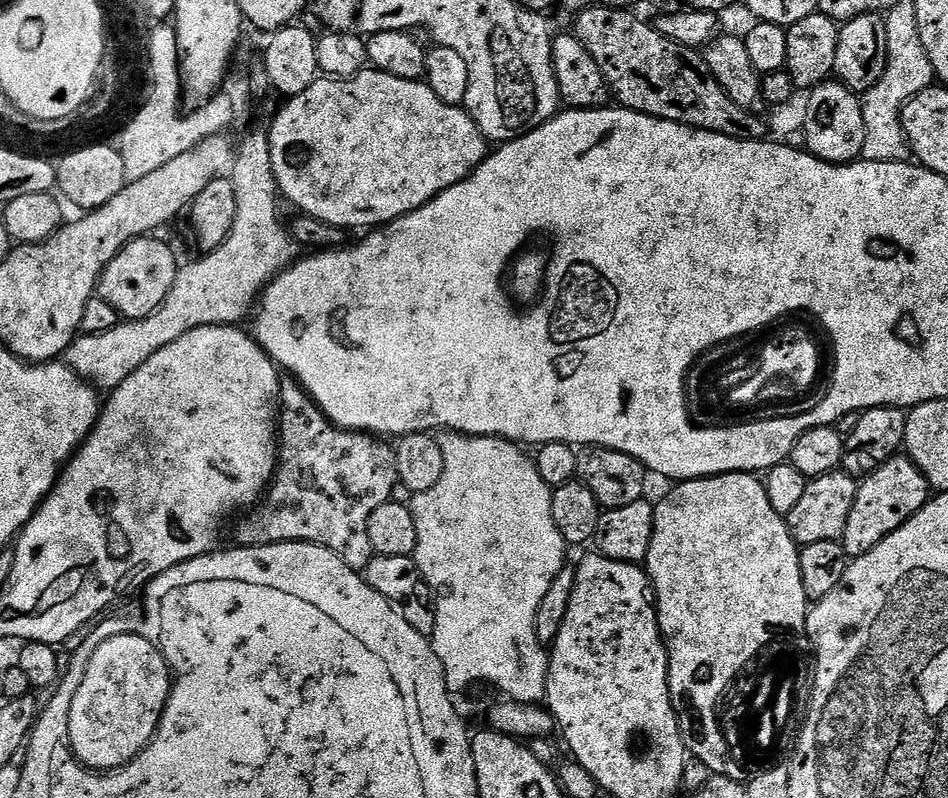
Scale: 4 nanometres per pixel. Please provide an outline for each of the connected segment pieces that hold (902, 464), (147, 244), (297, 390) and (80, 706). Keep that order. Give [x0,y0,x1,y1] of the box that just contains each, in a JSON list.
[[843,454,930,558],[98,235,178,320],[235,378,397,570],[72,634,170,766]]

